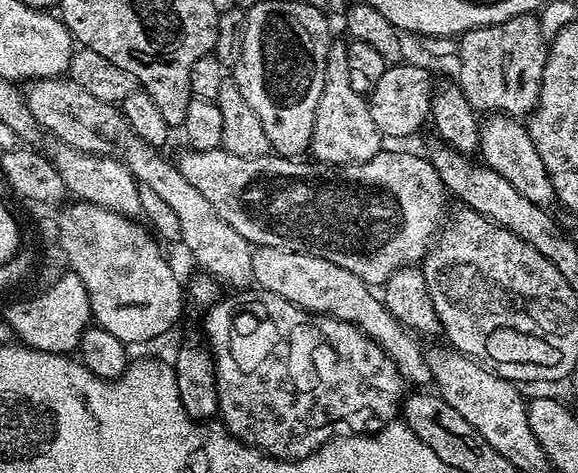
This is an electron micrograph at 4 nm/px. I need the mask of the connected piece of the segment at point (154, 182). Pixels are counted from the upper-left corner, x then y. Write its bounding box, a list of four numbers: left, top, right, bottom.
[123,134,253,290]

